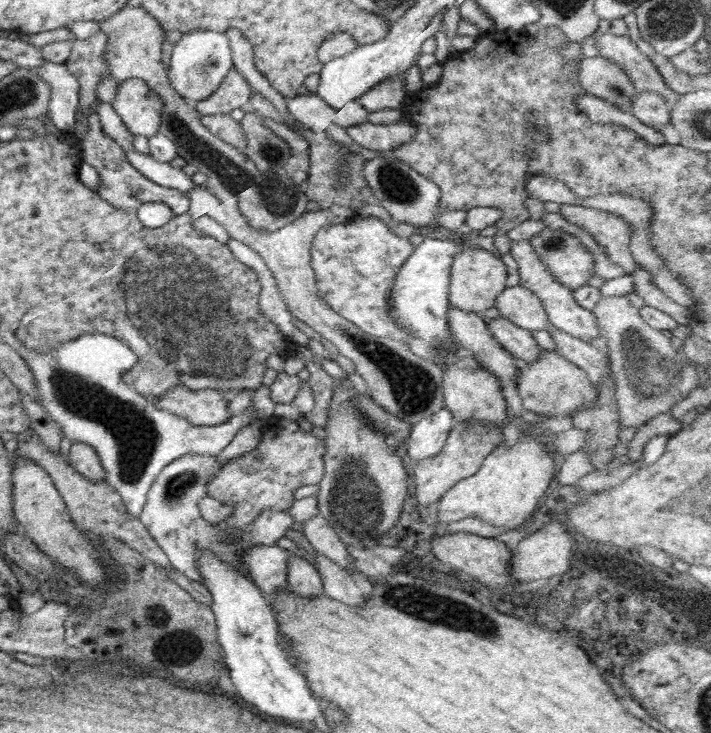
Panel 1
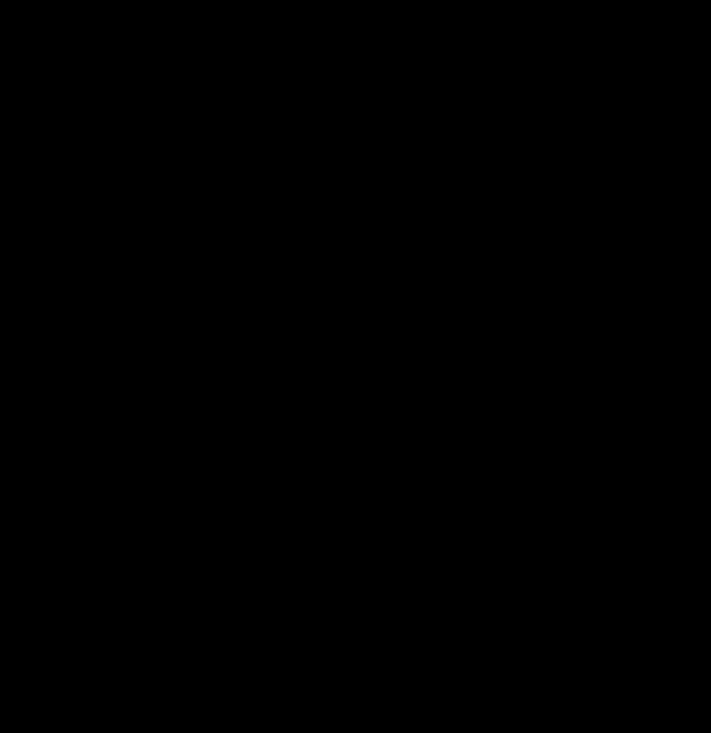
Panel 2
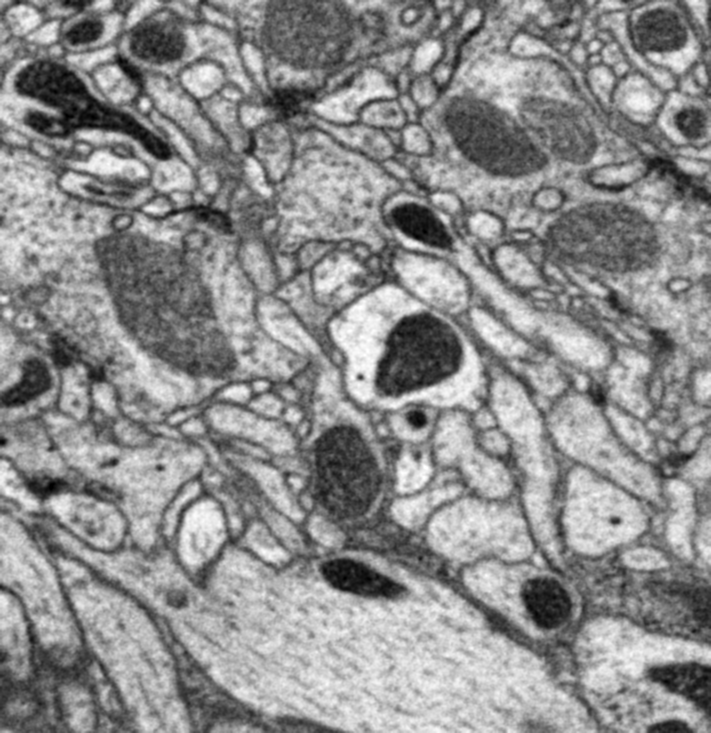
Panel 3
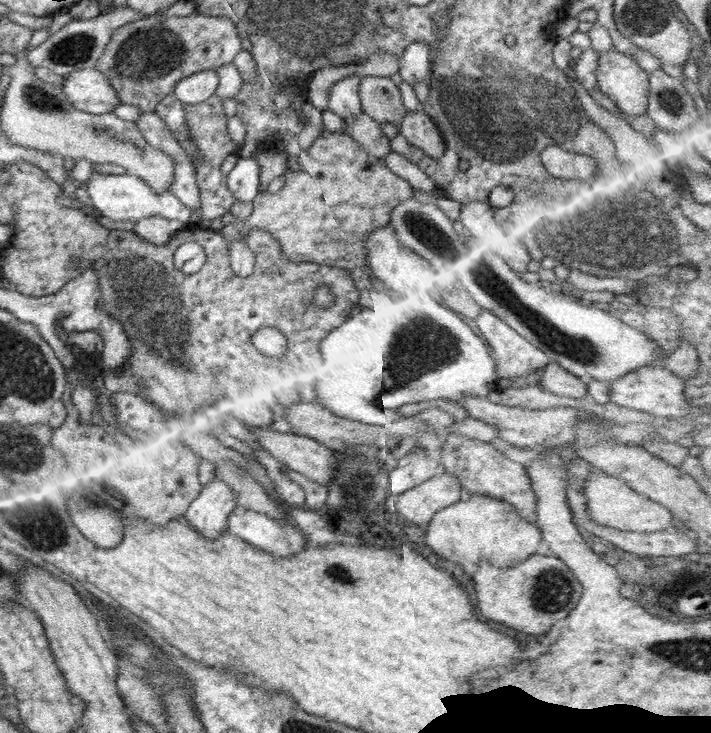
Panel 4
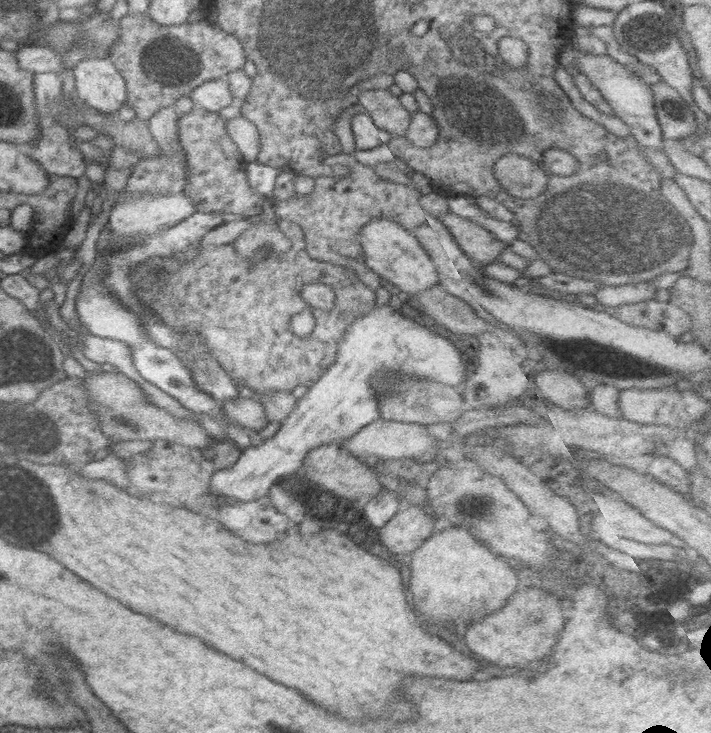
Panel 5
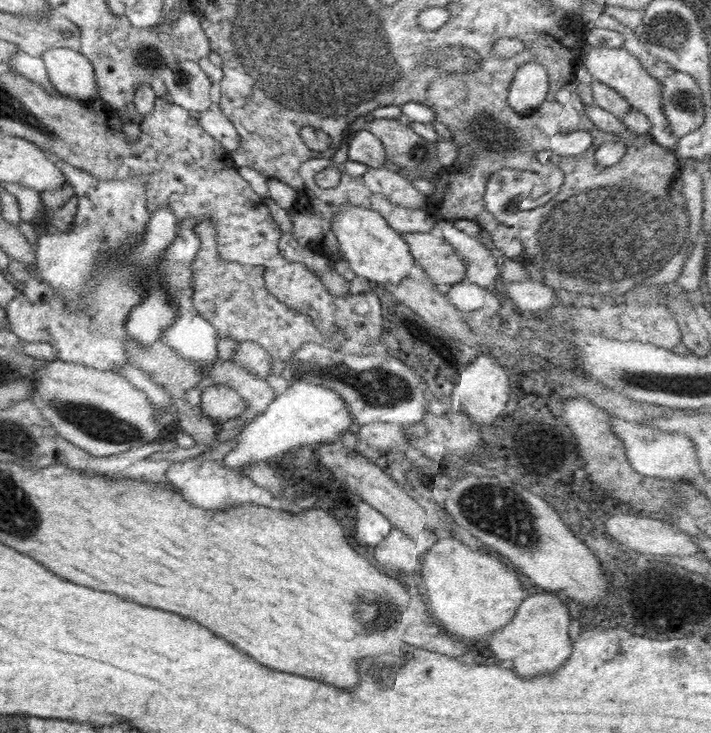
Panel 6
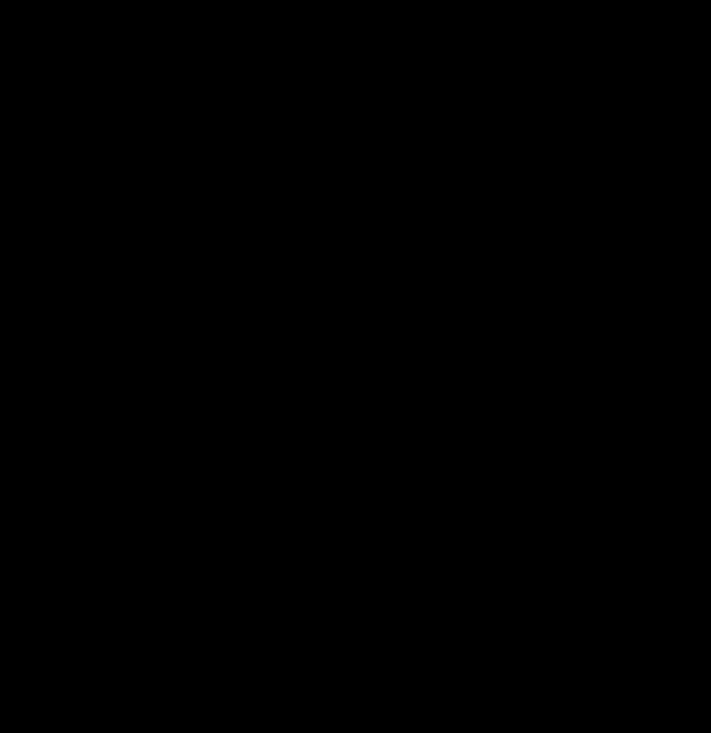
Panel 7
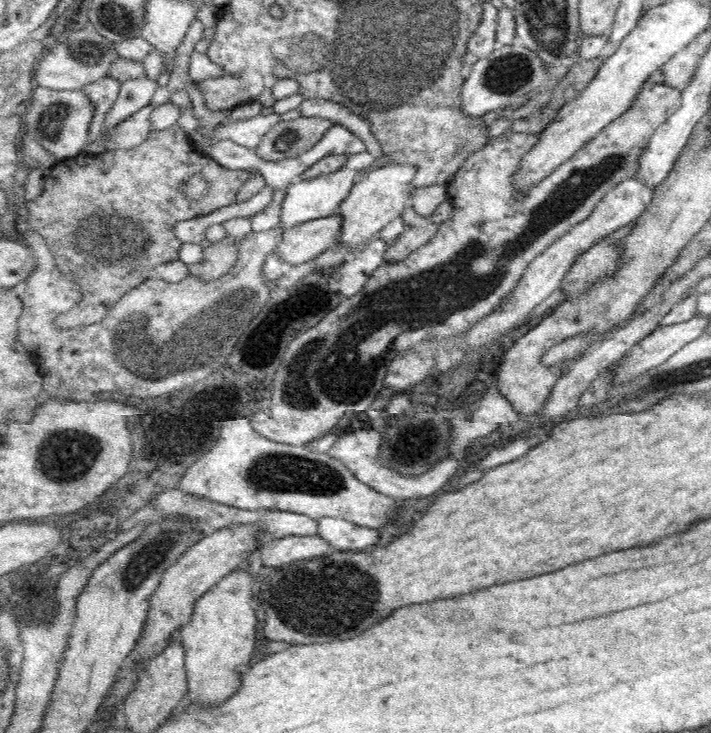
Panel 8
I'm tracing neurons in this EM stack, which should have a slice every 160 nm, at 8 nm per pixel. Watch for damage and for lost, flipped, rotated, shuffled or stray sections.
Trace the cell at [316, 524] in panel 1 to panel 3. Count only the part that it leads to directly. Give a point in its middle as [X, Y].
[273, 483]

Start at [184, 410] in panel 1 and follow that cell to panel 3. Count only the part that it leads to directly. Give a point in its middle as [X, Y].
[231, 421]

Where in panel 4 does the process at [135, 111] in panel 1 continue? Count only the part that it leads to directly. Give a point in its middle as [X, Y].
[87, 89]

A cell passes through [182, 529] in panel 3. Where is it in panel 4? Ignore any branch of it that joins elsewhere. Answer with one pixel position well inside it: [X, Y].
[208, 514]

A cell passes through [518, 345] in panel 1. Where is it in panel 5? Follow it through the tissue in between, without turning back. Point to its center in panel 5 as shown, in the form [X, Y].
[564, 389]

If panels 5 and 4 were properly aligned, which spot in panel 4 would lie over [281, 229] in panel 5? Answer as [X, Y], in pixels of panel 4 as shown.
[260, 238]

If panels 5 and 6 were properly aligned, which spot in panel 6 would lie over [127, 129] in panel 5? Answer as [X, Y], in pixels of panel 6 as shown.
[112, 122]

